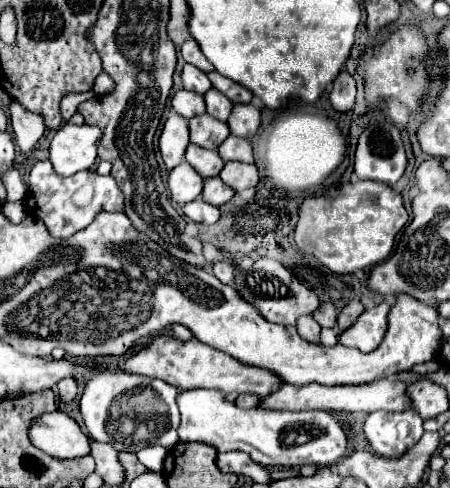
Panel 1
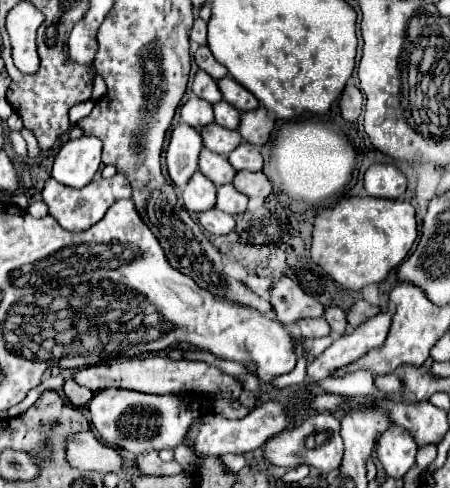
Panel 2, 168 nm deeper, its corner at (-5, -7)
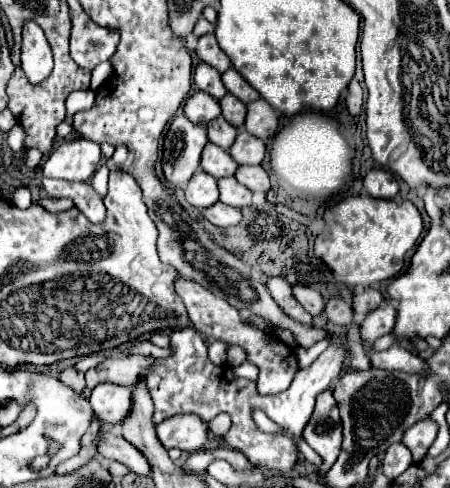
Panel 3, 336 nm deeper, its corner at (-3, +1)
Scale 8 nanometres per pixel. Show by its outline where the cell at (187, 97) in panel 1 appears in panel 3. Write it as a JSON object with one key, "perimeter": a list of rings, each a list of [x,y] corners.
{"perimeter":[[[194,92],[184,104],[184,114],[188,116],[190,122],[206,126],[210,120],[222,114],[222,108],[220,108],[220,102],[208,96],[206,92]]]}

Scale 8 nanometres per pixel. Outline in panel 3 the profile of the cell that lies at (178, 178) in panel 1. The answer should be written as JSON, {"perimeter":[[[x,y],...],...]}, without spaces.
{"perimeter":[[[198,170],[186,188],[186,202],[200,208],[200,210],[216,204],[218,202],[216,178],[206,174],[204,170]]]}

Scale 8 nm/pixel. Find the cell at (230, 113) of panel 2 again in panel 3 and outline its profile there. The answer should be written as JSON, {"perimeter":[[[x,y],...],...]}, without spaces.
{"perimeter":[[[226,94],[226,96],[220,100],[220,106],[222,106],[222,116],[224,116],[232,126],[236,126],[238,130],[242,130],[242,128],[244,128],[244,120],[246,120],[246,104],[240,102],[236,96]]]}

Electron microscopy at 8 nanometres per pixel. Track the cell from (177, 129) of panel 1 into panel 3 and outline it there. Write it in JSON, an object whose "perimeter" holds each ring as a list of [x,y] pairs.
{"perimeter":[[[184,114],[174,116],[164,136],[162,172],[172,186],[186,186],[200,166],[200,154],[208,142],[206,128],[192,124]]]}

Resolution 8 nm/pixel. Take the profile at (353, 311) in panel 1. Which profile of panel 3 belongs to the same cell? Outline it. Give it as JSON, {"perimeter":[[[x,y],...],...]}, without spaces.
{"perimeter":[[[364,288],[364,290],[358,290],[354,294],[354,312],[358,318],[366,316],[368,312],[376,310],[380,304],[382,304],[382,294],[376,290],[376,288]]]}

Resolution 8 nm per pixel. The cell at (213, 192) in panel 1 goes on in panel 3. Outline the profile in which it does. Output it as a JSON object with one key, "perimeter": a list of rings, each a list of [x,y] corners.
{"perimeter":[[[220,178],[218,188],[220,188],[220,202],[228,206],[244,208],[252,204],[252,192],[246,186],[242,186],[236,178]]]}

